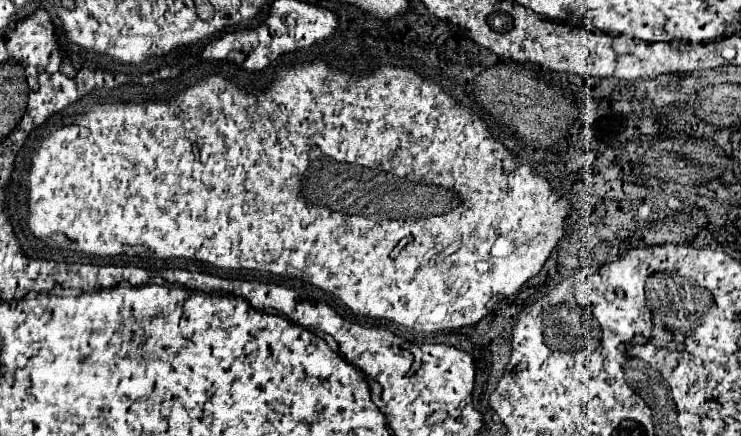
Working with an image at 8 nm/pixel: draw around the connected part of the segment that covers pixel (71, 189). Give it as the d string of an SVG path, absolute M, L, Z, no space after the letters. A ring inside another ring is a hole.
M311 62L279 72L273 86L261 94L247 94L219 76L209 76L165 104L97 106L71 126L65 126L45 138L31 160L31 218L28 228L49 244L57 240L49 236L63 234L69 238L69 242L57 242L53 246L99 256L115 256L127 252L133 244L141 244L153 250L159 258L193 258L219 268L263 270L279 276L285 276L285 270L289 268L297 268L309 274L315 286L339 296L357 314L377 320L391 320L417 332L437 332L477 324L483 316L493 311L497 303L515 294L529 278L539 274L551 250L563 236L563 220L569 214L567 200L559 200L551 192L549 182L531 172L529 166L519 166L505 174L501 170L501 160L509 156L511 152L489 134L481 118L473 116L465 106L453 102L437 82L423 80L407 68L383 66L365 78L353 78L347 72L329 70L325 62ZM193 148L201 152L201 160L195 158ZM399 244L401 250L395 250Z

